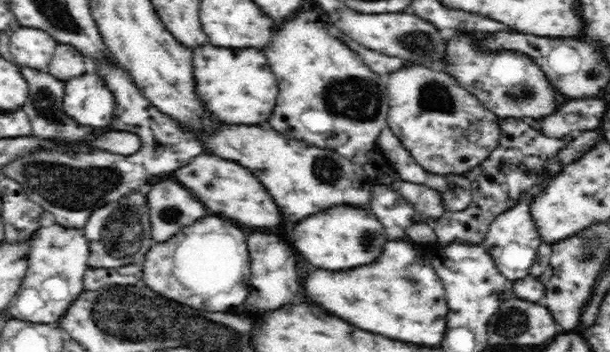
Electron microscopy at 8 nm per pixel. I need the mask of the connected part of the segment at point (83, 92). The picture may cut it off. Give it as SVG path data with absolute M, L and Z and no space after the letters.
M95 70L66 83L65 109L79 124L93 127L112 125L117 99L101 73Z

